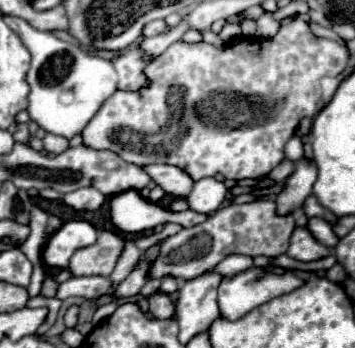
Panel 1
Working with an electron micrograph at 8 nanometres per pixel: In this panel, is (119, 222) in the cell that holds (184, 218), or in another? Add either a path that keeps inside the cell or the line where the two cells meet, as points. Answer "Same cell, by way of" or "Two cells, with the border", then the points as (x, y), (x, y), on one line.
Same cell, by way of (153, 220)

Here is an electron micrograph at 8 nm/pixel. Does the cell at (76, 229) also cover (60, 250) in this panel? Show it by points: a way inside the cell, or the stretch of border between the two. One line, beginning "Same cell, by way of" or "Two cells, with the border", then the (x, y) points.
Same cell, by way of (69, 240), (53, 244), (57, 251)

